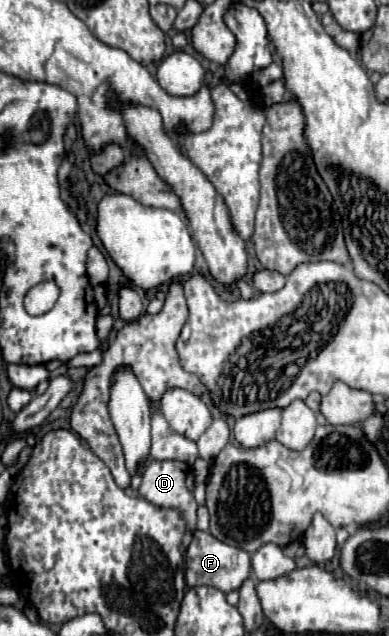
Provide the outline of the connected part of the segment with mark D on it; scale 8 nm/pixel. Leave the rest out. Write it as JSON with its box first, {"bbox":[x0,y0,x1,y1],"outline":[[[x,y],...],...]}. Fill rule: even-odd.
{"bbox":[137,460,197,532],"outline":[[[151,460],[143,472],[143,482],[137,490],[141,498],[155,506],[175,508],[193,532],[197,524],[197,502],[193,498],[195,476],[189,464],[177,460]]]}

